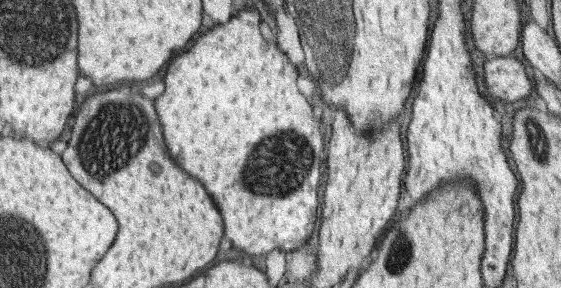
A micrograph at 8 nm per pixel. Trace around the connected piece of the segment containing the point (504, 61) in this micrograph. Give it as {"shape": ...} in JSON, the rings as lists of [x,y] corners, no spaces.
{"shape":[[[512,55],[490,57],[484,63],[484,79],[490,95],[516,102],[532,93],[532,81],[522,61]]]}

